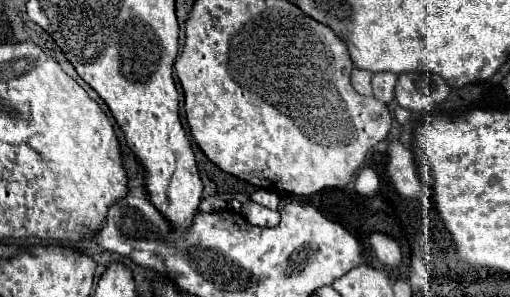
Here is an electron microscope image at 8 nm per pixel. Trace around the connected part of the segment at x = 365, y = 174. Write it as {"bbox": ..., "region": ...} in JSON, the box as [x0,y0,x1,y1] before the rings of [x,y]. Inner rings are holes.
{"bbox":[354,168,380,196],"region":[[[362,168],[356,174],[354,184],[356,184],[356,192],[362,196],[374,196],[380,192],[380,178],[372,168]]]}

